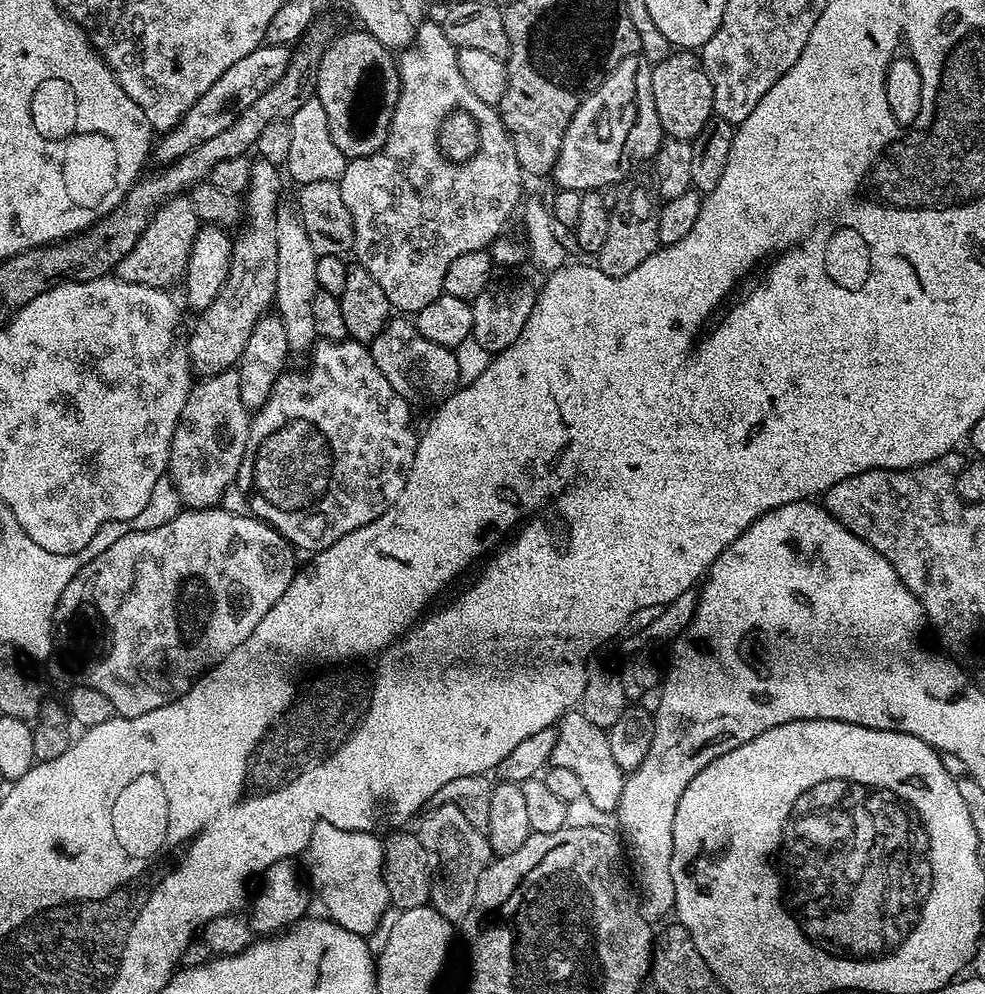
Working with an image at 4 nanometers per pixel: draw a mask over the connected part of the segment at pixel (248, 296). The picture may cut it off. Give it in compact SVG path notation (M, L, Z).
M256 158L251 161L252 169L248 179L248 190L242 196L242 216L248 225L235 237L230 258L230 274L226 274L226 282L222 282L222 290L218 290L218 298L206 306L204 312L195 317L196 325L192 333L186 336L188 362L191 371L197 377L213 376L219 372L235 369L242 358L242 350L246 350L246 342L250 342L250 334L254 334L254 326L273 307L276 299L276 279L278 278L278 238L276 237L276 210L281 207L282 200L276 191L280 188L281 169L277 165Z

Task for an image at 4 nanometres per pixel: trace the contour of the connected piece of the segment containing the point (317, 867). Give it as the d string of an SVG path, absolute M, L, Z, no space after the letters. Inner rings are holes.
M317 822L308 839L307 856L306 876L315 899L317 896L324 903L328 911L325 913L338 926L367 937L380 923L390 904L384 885L384 846L381 837Z

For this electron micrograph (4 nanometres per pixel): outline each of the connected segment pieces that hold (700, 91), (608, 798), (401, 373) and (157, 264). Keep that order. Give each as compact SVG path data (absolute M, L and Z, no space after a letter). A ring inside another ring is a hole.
M672 50L665 60L655 61L652 64L652 89L660 125L668 136L693 141L702 126L713 119L714 86L710 86L704 62L695 51Z
M569 710L555 725L556 741L552 751L551 766L566 766L582 781L584 798L594 802L599 810L607 814L615 813L622 798L622 786L626 773L614 762L607 731L601 725L590 722L579 710Z
M389 319L381 332L371 340L370 351L378 370L386 374L386 382L390 382L390 386L394 386L394 390L398 390L400 397L409 405L435 405L444 401L460 384L455 351L422 338L411 319L396 319L400 320Z
M173 198L156 209L155 216L142 230L130 254L126 254L116 266L117 280L134 282L151 288L167 289L168 284L181 277L188 265L188 255L194 246L196 231L202 221L196 216L195 208L188 198Z

